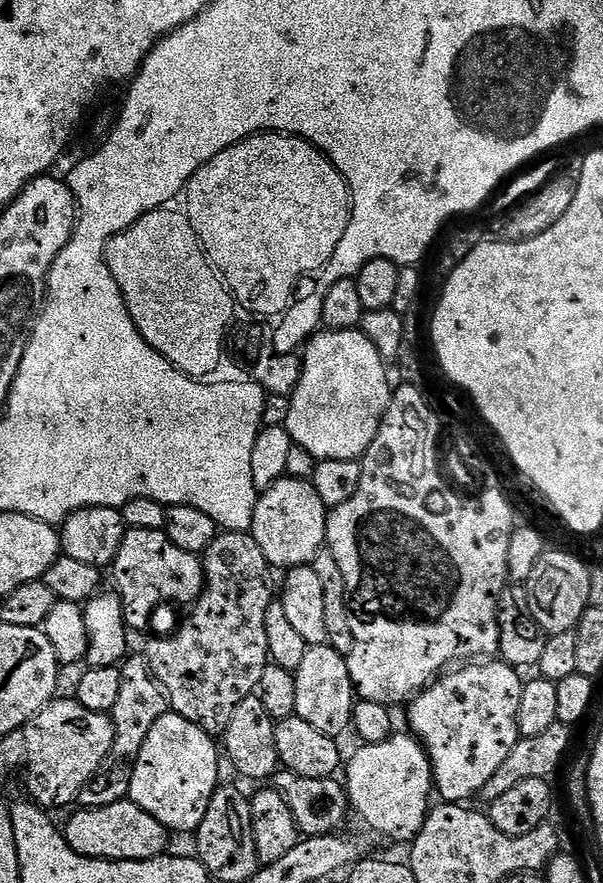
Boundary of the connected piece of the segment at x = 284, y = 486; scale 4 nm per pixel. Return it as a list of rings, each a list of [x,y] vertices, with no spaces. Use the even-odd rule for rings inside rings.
[[[285,475],[284,479],[274,482],[274,486],[265,488],[259,493],[250,534],[256,539],[258,546],[262,546],[262,554],[266,554],[273,569],[303,568],[311,565],[312,559],[319,554],[321,548],[325,547],[328,535],[328,512],[311,482],[295,480],[292,476]]]

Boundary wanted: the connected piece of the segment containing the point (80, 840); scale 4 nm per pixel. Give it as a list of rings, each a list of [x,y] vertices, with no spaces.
[[[131,799],[119,800],[101,808],[80,808],[69,818],[68,825],[63,825],[62,831],[74,851],[95,860],[153,860],[167,853],[170,835],[168,828],[162,826],[158,818],[146,814],[146,810],[133,804]]]

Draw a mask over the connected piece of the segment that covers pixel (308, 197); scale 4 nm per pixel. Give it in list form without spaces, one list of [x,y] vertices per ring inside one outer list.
[[[264,128],[264,138],[250,140],[240,148],[234,148],[220,158],[216,158],[210,166],[206,166],[192,182],[190,190],[190,214],[194,226],[199,229],[212,259],[224,269],[229,283],[236,290],[238,298],[255,309],[256,312],[276,312],[280,310],[290,294],[292,284],[296,284],[302,276],[328,276],[328,268],[332,268],[332,260],[336,260],[336,252],[340,252],[340,244],[344,244],[344,236],[348,236],[348,223],[346,222],[346,185],[340,170],[328,162],[330,156],[316,144],[316,140],[308,140],[308,136],[296,132],[288,132],[288,128]]]

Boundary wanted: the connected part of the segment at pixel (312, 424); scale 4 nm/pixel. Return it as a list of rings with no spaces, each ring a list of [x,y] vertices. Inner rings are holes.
[[[355,328],[341,332],[320,330],[309,339],[302,352],[304,372],[290,397],[290,414],[286,425],[293,445],[305,448],[317,461],[360,460],[374,442],[382,418],[392,401],[393,385],[388,385],[389,365],[378,354],[378,346]]]

